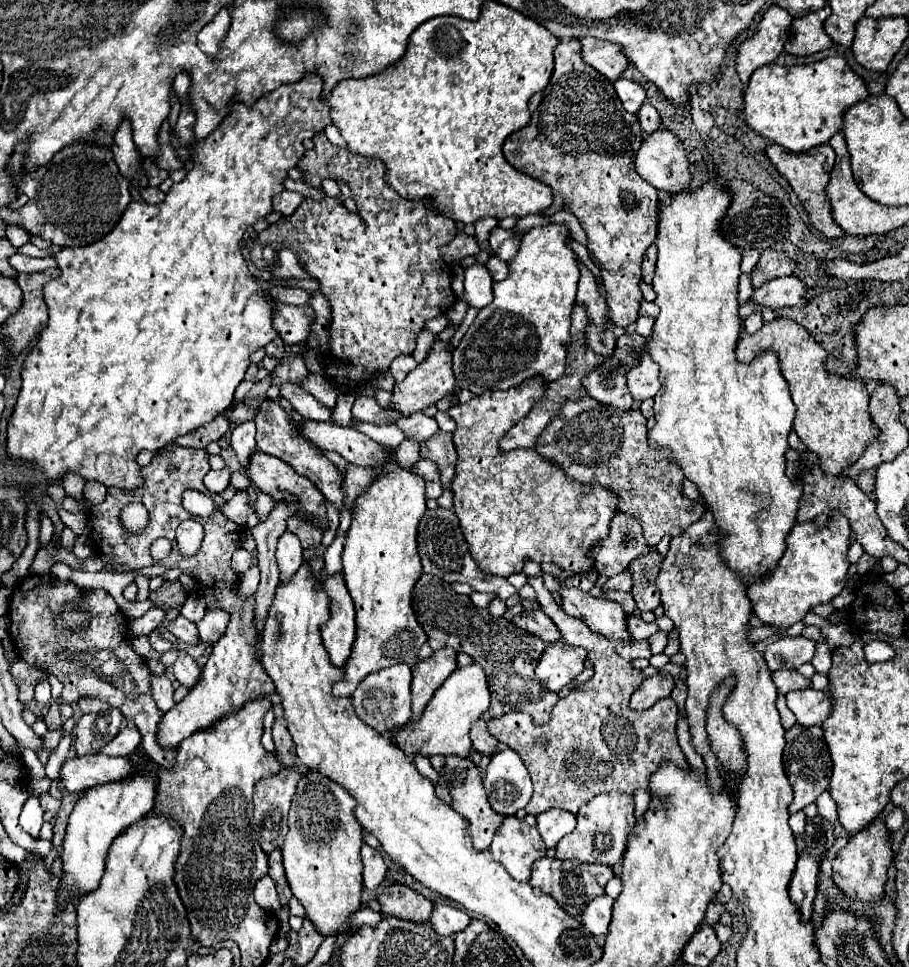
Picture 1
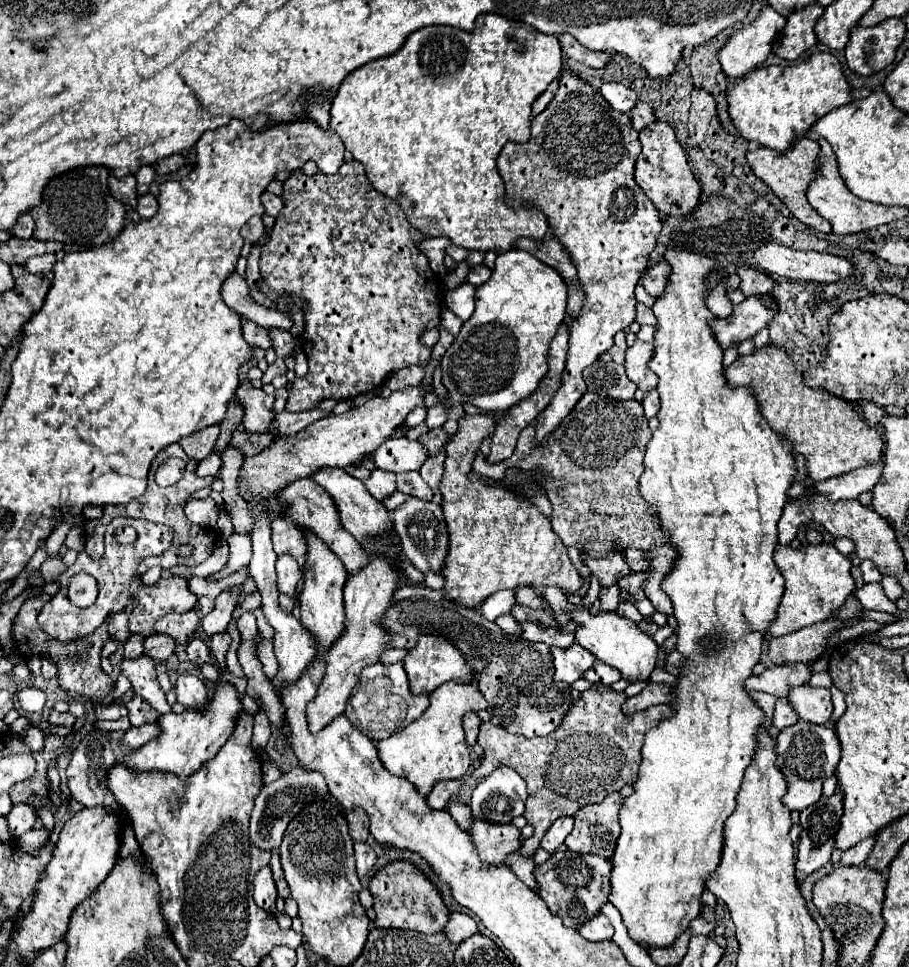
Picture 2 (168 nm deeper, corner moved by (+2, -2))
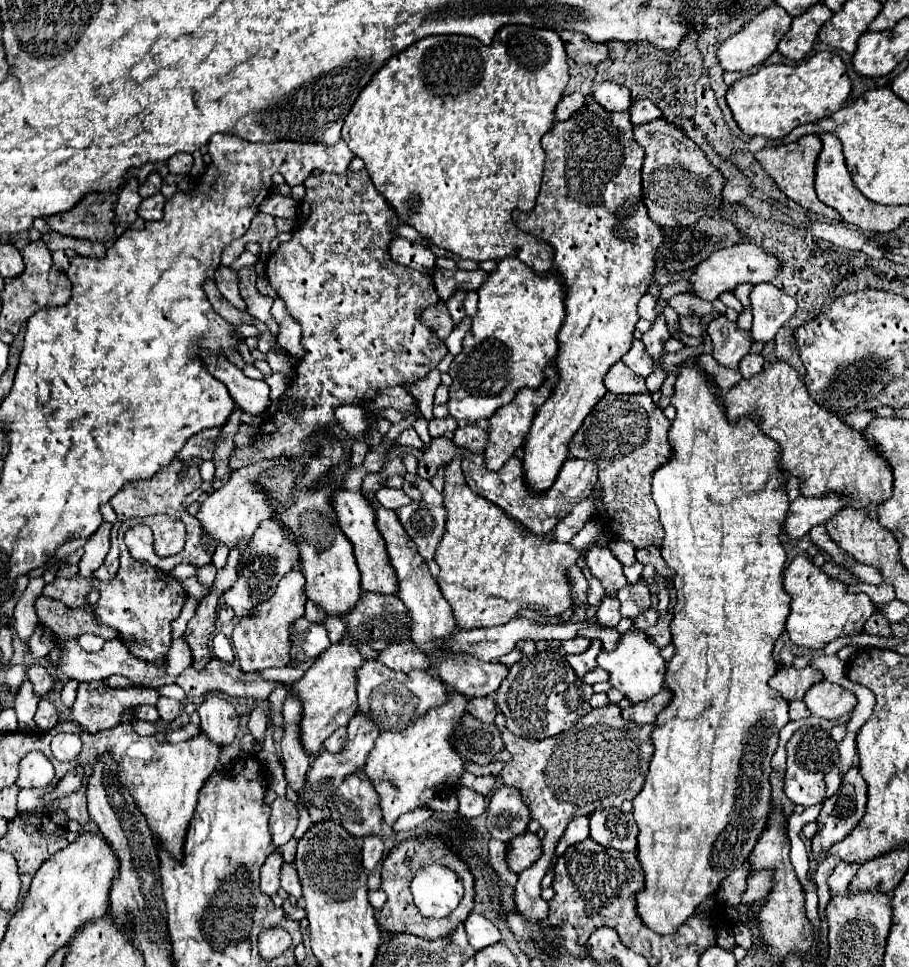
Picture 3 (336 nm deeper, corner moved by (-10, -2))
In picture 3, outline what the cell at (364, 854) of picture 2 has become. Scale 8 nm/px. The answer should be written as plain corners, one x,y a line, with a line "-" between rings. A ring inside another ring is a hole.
366,836
364,844
362,844
362,864
366,870
376,870
376,866
380,864
384,854
384,842
380,840
380,836

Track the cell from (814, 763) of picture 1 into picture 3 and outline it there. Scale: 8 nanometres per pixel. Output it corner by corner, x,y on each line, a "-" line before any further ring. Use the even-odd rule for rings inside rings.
802,726
794,732
794,736
788,742
788,760
786,760
786,784
784,794
804,808
816,806
826,798
826,782
824,776
834,768
834,758
838,756
838,744
832,740
826,728
822,726
-
832,760
832,766
830,766

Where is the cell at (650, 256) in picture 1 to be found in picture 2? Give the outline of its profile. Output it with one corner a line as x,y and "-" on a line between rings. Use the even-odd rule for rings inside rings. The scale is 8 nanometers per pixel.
660,262
660,264
646,270
646,274
642,276
642,286
646,288
646,292
650,296
658,298
664,294
664,288
668,284
668,276
670,276
670,264

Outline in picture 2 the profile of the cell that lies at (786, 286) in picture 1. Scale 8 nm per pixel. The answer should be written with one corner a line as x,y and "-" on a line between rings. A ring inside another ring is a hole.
752,296
746,298
742,304
734,306
734,312
728,318
714,318
710,322
710,330
718,340
720,348
726,350
732,344
740,344
742,340
752,338
758,330
766,328
772,318
772,310
762,306
760,296

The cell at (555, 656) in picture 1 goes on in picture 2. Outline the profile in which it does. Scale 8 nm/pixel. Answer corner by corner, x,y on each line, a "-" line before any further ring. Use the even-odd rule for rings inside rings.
572,644
570,648
552,648
552,656
556,666
554,680
568,682
568,684
580,680
584,672
592,668
592,664
596,662
596,658
578,644

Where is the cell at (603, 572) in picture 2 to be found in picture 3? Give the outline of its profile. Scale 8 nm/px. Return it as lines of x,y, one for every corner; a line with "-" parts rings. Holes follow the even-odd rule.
594,544
586,554
586,564
588,564
590,572
602,582
608,596
616,594
620,588
626,586
626,578
622,574
622,564
608,546

